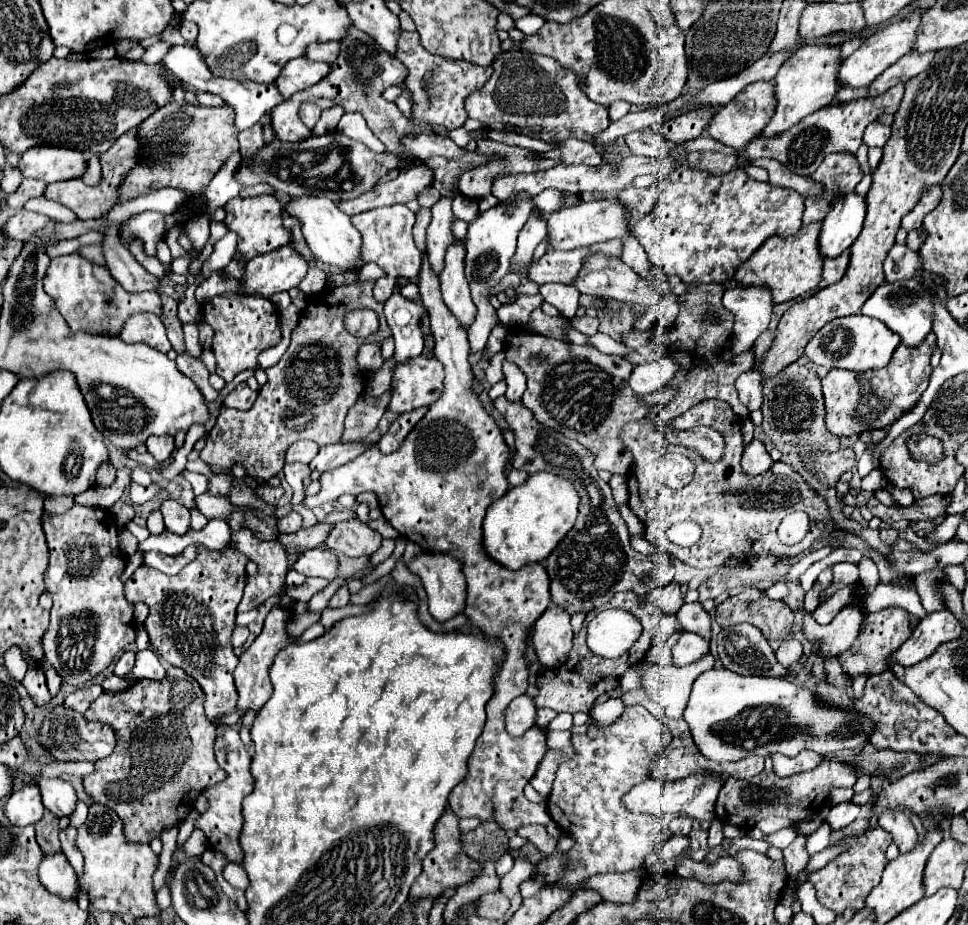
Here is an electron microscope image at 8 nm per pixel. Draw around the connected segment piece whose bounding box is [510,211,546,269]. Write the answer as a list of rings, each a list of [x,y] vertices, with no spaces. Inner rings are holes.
[[[534,211],[530,223],[526,223],[526,227],[518,235],[518,245],[514,257],[510,259],[510,269],[530,265],[534,249],[544,237],[546,237],[546,219],[540,219],[540,211]]]

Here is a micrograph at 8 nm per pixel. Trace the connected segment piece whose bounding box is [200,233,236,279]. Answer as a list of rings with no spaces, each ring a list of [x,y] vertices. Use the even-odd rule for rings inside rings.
[[[224,235],[216,245],[214,245],[214,251],[212,255],[202,263],[202,269],[200,269],[200,279],[208,279],[214,271],[218,269],[224,269],[230,261],[232,261],[232,255],[234,255],[234,235]]]

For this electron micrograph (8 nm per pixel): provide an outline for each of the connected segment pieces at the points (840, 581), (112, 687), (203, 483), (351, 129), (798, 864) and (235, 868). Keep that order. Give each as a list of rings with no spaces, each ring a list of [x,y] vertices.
[[[838,563],[832,567],[832,571],[834,571],[834,583],[830,585],[830,589],[826,589],[822,599],[826,599],[832,591],[838,591],[846,585],[858,583],[858,567],[854,563]]]
[[[110,675],[110,677],[106,677],[106,679],[104,679],[102,689],[104,689],[104,691],[126,691],[126,689],[130,689],[132,685],[134,685],[134,681],[126,679],[126,677]]]
[[[186,469],[183,470],[181,473],[184,478],[191,478],[191,485],[195,495],[201,495],[208,492],[209,480],[206,476],[190,472]]]
[[[358,111],[342,115],[342,119],[337,126],[337,132],[346,135],[346,137],[352,137],[356,141],[362,141],[368,149],[372,149],[376,153],[386,153],[386,147],[376,139],[376,135],[366,125],[366,119],[360,117]]]
[[[797,836],[788,847],[782,850],[789,879],[795,879],[810,859],[805,849],[806,841],[806,836]]]
[[[228,863],[226,867],[224,867],[224,879],[232,885],[232,887],[236,887],[241,890],[245,890],[248,887],[248,875],[246,875],[246,871],[240,867],[240,865],[236,865],[236,863]]]

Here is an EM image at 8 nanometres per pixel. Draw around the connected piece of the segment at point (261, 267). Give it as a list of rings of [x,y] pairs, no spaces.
[[[284,245],[278,251],[258,255],[258,259],[252,259],[246,265],[240,279],[242,295],[270,299],[274,293],[298,287],[306,271],[306,259],[290,245]]]

